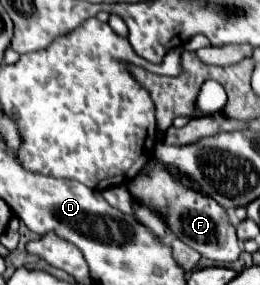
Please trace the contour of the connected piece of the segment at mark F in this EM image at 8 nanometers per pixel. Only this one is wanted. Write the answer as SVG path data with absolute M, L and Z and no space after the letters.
M151 160L147 170L141 170L129 184L129 192L137 196L143 204L149 204L153 212L161 212L165 216L165 222L171 228L171 234L177 236L181 242L197 250L201 256L211 258L215 262L235 262L241 254L241 244L235 234L235 226L229 222L227 212L211 198L201 192L195 192L191 188L185 188L173 176L167 172L165 166L159 164L159 160Z

